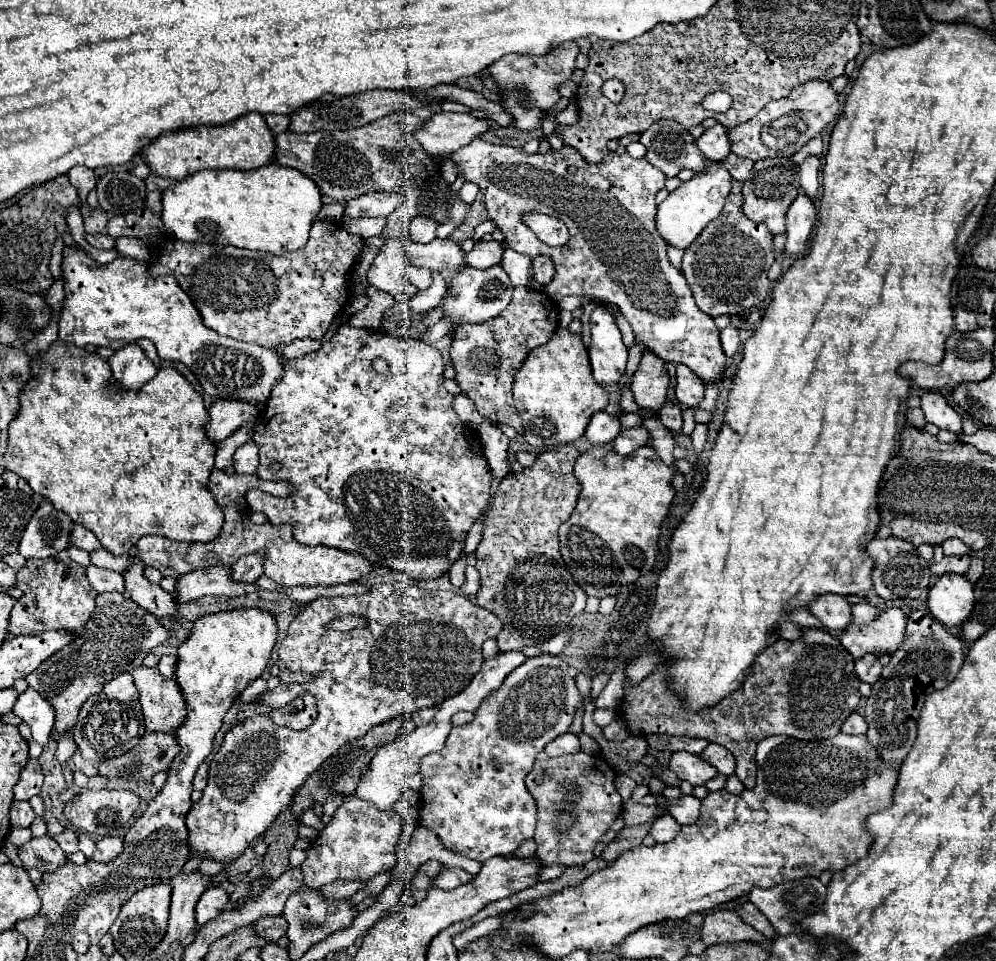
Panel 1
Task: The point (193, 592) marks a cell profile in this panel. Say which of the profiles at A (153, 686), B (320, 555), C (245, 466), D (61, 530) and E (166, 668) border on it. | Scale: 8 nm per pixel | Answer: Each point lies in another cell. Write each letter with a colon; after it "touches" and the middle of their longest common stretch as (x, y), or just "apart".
A: apart
B: touches (204, 567)
C: apart
D: apart
E: apart

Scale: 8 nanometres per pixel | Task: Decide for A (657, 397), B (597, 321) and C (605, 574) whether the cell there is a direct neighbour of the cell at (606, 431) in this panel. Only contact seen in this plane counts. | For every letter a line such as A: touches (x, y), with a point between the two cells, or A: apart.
A: apart
B: apart
C: touches (602, 444)

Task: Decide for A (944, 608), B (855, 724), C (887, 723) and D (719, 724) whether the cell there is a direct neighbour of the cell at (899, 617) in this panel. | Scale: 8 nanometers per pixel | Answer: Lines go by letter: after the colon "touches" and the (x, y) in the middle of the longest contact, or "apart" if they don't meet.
A: apart
B: apart
C: touches (905, 634)
D: touches (846, 650)

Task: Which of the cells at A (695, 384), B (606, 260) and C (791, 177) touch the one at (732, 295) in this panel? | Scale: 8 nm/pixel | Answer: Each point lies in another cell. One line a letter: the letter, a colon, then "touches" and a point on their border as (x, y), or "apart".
A: apart
B: touches (693, 296)
C: touches (752, 219)

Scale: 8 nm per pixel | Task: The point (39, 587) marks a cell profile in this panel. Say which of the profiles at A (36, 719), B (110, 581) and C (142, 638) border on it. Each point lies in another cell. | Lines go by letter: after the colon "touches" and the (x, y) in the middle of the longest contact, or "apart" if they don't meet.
A: apart
B: touches (89, 581)
C: touches (89, 616)

